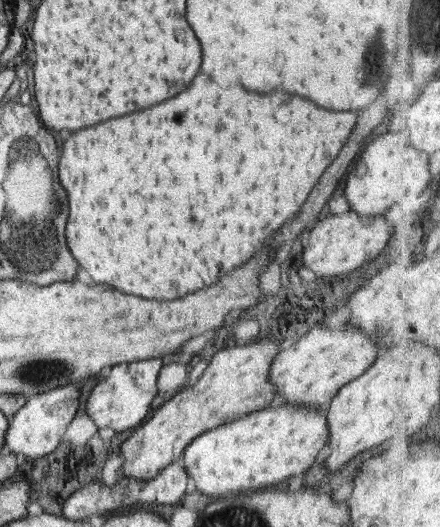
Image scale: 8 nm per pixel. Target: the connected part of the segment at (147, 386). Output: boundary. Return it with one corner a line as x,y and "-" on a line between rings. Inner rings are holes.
160,358
123,363
113,366
107,377
98,380
86,403
87,415
97,428
109,427
121,432
139,424
149,412
153,398
159,394
157,380
161,368

